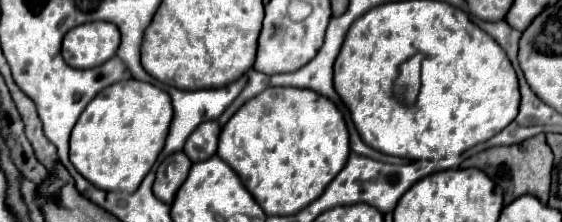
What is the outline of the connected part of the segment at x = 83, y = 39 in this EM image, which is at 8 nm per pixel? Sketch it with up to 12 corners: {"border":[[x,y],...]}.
{"border":[[86,22],[62,42],[72,68],[94,68],[120,46],[110,22]]}

